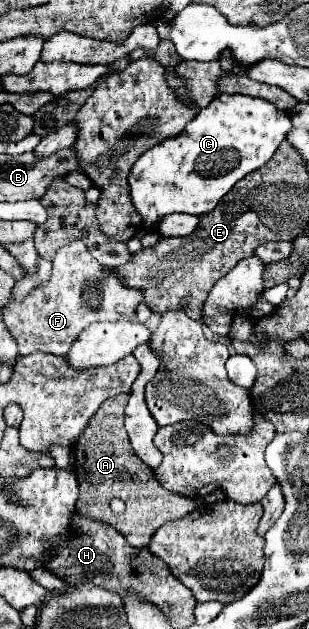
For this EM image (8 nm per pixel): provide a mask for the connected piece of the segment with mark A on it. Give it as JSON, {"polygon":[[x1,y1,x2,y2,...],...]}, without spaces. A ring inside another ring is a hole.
{"polygon":[[128,394,108,398,90,418,88,426,84,428,84,432,80,434,74,446,74,456,76,456,74,472,80,482,80,498,76,502,76,512,94,520,110,522,118,532,122,532,128,538,132,546,142,548,148,546,152,534,162,524,184,518,196,508,196,502,192,498,184,498,160,488,160,484,152,474,152,468,148,468,134,454,124,430,126,402,128,402],[112,498,120,498,126,502,124,514,114,514,110,510,108,502]]}

